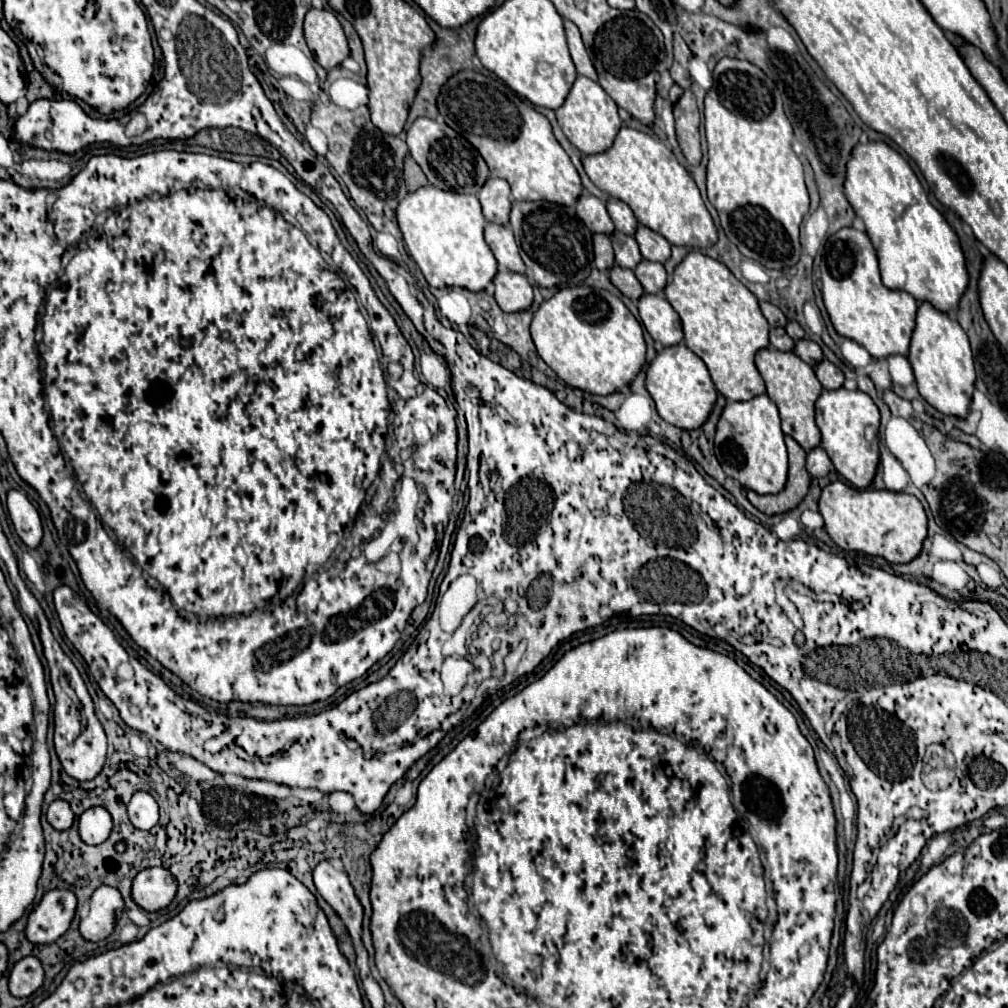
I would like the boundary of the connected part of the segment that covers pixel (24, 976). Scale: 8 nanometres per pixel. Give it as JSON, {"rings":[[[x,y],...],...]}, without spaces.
{"rings":[[[35,956],[19,960],[9,976],[9,992],[15,998],[31,996],[43,984],[43,968]]]}

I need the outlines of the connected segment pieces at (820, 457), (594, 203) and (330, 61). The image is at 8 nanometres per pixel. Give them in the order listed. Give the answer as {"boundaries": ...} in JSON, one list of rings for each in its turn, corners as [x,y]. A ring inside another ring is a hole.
{"boundaries":[[[[821,446],[807,452],[807,470],[811,476],[825,476],[831,470],[831,460]]],[[[581,194],[577,198],[577,216],[585,222],[585,226],[591,230],[591,232],[601,232],[601,234],[611,234],[615,230],[607,210],[605,210],[605,202],[599,200],[597,196],[591,196],[591,194]]],[[[311,8],[303,24],[307,46],[323,68],[335,68],[349,56],[347,38],[333,12]]]]}

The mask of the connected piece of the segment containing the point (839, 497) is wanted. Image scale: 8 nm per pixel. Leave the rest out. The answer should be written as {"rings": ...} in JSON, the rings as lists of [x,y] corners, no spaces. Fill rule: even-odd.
{"rings":[[[831,482],[821,490],[819,496],[819,514],[825,520],[825,530],[831,536],[831,540],[843,548],[843,550],[857,550],[865,552],[869,556],[881,556],[887,562],[903,564],[911,562],[927,536],[927,516],[923,510],[923,504],[917,500],[917,496],[905,494],[905,492],[891,492],[891,490],[873,490],[873,488],[855,488],[843,482]]]}

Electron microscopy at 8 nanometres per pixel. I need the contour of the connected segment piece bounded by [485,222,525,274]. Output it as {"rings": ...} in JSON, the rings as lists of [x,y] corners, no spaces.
{"rings":[[[489,222],[485,228],[485,242],[491,248],[491,252],[495,254],[499,268],[525,274],[525,264],[519,256],[519,248],[515,244],[513,232],[509,226]]]}

